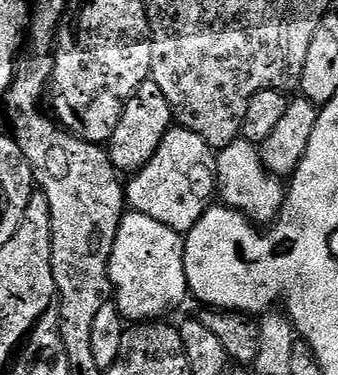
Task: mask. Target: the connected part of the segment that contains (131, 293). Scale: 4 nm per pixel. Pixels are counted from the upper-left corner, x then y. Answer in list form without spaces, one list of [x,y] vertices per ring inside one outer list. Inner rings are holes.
[[[129,214],[124,217],[122,223],[119,224],[108,264],[108,283],[113,296],[115,292],[116,305],[114,307],[122,319],[131,320],[129,322],[155,320],[188,297],[187,279],[184,278],[182,241],[182,233],[165,229],[147,216]]]

